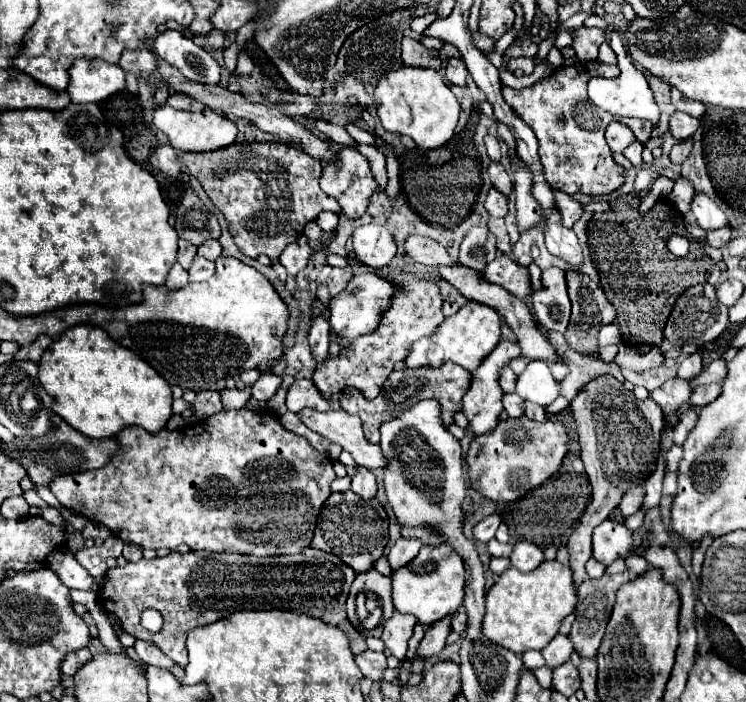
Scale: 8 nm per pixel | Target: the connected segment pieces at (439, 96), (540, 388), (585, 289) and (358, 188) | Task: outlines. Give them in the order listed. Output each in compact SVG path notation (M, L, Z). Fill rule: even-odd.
M401 67L383 77L373 93L373 105L385 131L409 135L421 149L437 149L445 145L455 131L459 119L459 103L443 77L433 69Z
M529 361L523 375L517 379L517 395L525 401L547 407L559 395L559 381L551 375L545 361Z
M567 269L567 285L569 285L569 297L571 297L571 305L573 305L573 313L571 313L571 321L569 327L565 331L565 341L571 349L583 353L583 355L593 355L597 357L597 331L603 325L609 325L615 321L615 307L609 303L609 299L603 293L603 287L597 279L591 279L575 269Z
M345 147L337 153L335 161L323 161L323 175L321 175L321 189L339 201L341 211L348 219L358 219L367 211L371 195L375 191L373 173L369 161L353 147ZM339 193L339 195L337 195Z

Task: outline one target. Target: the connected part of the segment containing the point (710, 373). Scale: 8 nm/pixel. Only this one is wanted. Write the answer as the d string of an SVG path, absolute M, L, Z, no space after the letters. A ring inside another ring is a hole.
M717 359L717 361L713 361L707 369L701 371L701 375L693 381L693 387L705 385L705 383L711 383L711 381L721 383L721 381L725 379L725 375L727 375L727 363L725 363L723 359Z

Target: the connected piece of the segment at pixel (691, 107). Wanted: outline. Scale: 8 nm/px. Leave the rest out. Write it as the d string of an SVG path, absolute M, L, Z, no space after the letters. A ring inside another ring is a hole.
M671 89L671 97L673 97L673 105L675 105L675 109L685 111L685 113L697 117L697 119L701 119L701 117L705 115L705 111L707 111L705 103L701 103L701 101L693 101L693 99L687 99L687 97L683 97L677 89Z

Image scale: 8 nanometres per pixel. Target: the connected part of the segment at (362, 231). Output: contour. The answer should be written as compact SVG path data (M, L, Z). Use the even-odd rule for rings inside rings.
M361 225L353 233L353 251L371 269L383 269L397 253L395 237L381 225Z

